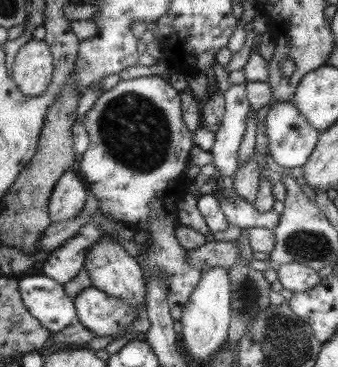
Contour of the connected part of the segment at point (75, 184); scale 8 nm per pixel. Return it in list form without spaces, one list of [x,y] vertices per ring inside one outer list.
[[[69,169],[59,177],[50,194],[47,209],[51,223],[68,222],[79,217],[86,199],[86,187],[78,179],[76,171]]]

